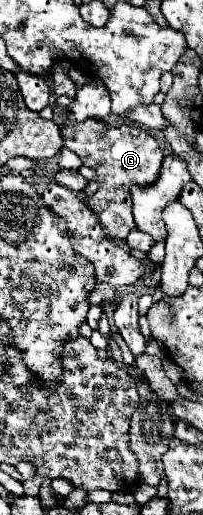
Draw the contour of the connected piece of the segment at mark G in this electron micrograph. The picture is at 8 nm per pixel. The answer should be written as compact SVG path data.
M64 119L62 139L66 149L74 151L86 167L96 171L96 181L100 189L88 199L88 207L98 215L100 223L112 239L126 239L132 227L136 227L128 189L132 189L132 185L150 185L160 171L164 159L156 139L140 125L124 123L120 127L108 127L94 119L86 119L82 123L72 123L70 119Z

